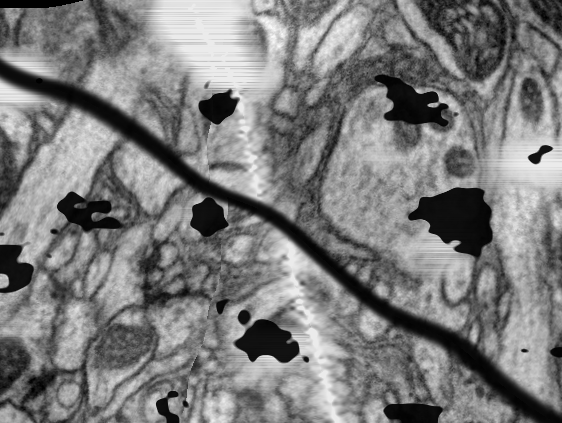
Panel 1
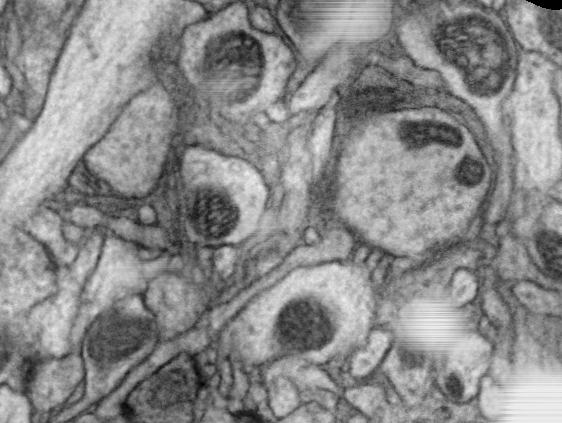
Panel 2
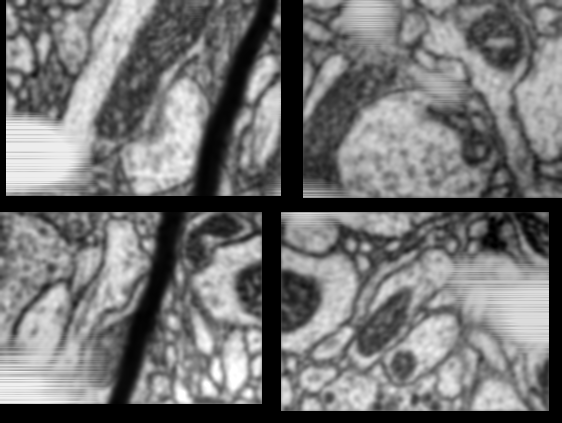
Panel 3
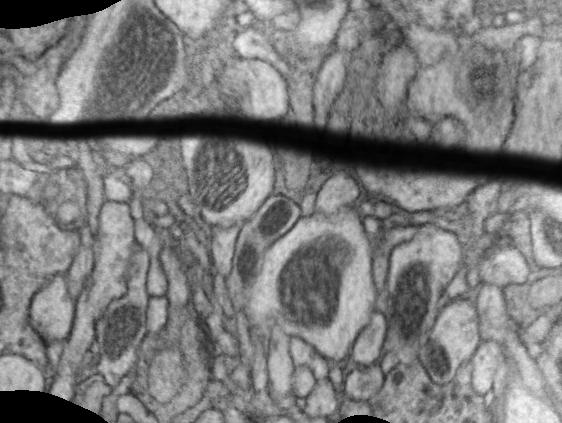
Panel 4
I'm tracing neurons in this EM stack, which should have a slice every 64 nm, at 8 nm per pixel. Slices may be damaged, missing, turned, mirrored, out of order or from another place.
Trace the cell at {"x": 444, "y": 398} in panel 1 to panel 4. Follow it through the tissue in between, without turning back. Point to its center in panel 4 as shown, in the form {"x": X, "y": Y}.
{"x": 418, "y": 274}

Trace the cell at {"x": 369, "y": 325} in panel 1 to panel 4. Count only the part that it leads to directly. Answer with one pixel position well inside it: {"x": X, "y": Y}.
{"x": 368, "y": 348}

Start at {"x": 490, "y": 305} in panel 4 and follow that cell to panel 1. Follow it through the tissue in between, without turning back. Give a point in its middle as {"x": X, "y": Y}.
{"x": 487, "y": 280}

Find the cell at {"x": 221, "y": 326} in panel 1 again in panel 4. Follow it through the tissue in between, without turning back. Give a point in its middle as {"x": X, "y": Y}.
{"x": 322, "y": 276}

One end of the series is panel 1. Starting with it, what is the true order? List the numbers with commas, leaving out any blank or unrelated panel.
1, 2, 3, 4

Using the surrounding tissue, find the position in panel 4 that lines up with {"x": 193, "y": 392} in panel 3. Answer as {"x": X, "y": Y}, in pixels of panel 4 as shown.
{"x": 237, "y": 405}

